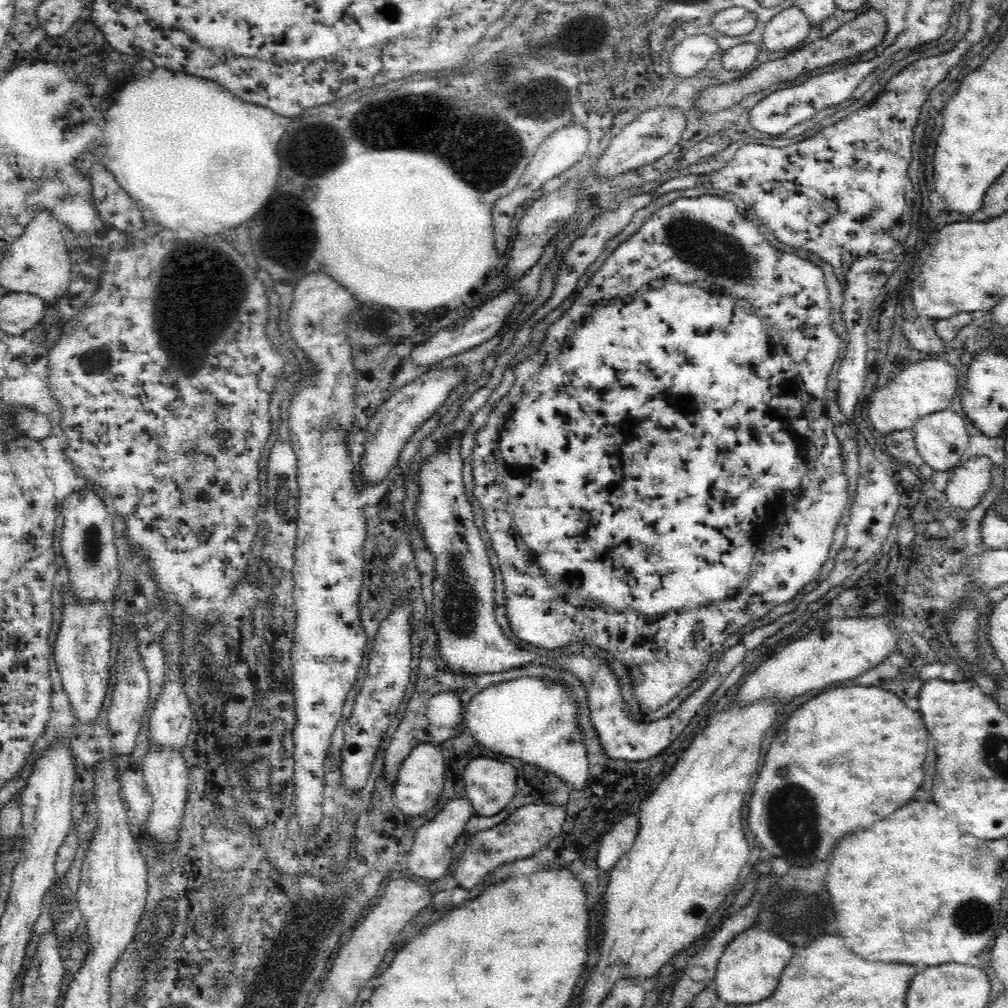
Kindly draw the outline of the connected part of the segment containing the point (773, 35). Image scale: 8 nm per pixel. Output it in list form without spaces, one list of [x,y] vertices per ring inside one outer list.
[[[792,2],[787,9],[773,16],[765,24],[764,30],[760,31],[761,48],[769,52],[795,50],[812,27],[808,17]]]

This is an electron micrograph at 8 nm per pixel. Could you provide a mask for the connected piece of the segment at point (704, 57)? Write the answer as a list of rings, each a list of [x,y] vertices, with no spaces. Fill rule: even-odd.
[[[704,34],[682,40],[672,54],[672,70],[680,76],[692,76],[700,72],[718,50],[715,37]]]

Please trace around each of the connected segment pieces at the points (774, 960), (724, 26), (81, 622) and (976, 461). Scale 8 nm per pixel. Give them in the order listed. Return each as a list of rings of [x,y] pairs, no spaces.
[[[748,928],[738,933],[719,958],[712,984],[719,996],[720,1005],[754,1004],[766,1000],[776,990],[782,970],[792,958],[792,946],[772,932]]]
[[[732,5],[712,16],[711,24],[716,34],[731,37],[750,34],[756,30],[756,13],[742,6]]]
[[[72,593],[66,595],[63,603],[61,624],[52,651],[74,718],[78,722],[92,722],[100,712],[104,696],[111,692],[108,686],[111,621],[104,605],[82,605]]]
[[[987,455],[969,458],[950,471],[945,484],[946,498],[955,508],[970,510],[980,502],[992,482],[992,461]]]

